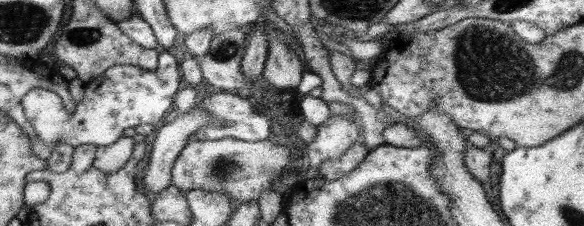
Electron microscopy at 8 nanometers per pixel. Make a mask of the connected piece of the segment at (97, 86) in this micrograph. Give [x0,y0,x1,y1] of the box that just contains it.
[22,50,184,148]

